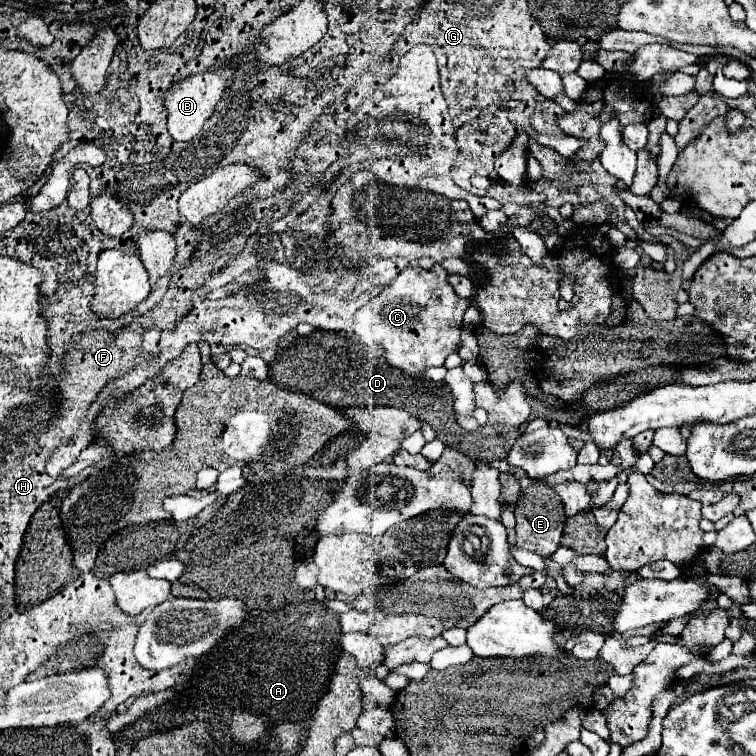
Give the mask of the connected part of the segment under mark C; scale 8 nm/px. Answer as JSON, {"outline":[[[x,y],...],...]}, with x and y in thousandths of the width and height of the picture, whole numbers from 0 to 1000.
{"outline":[[[573,351],[570,356],[549,356],[549,353],[544,353],[544,356],[536,356],[536,358],[530,358],[530,364],[525,364],[515,377],[499,377],[507,378],[507,384],[501,390],[488,390],[488,396],[467,414],[467,419],[464,419],[464,430],[459,433],[459,435],[454,435],[454,438],[466,438],[468,451],[475,451],[475,454],[480,454],[480,456],[485,456],[485,462],[499,462],[503,467],[508,463],[512,478],[515,478],[515,483],[520,483],[520,485],[525,485],[525,488],[530,488],[530,491],[536,491],[536,493],[554,493],[554,496],[560,496],[560,491],[565,488],[565,485],[583,485],[586,480],[589,480],[589,472],[594,470],[594,467],[599,467],[602,464],[602,459],[604,459],[604,454],[607,454],[607,443],[610,443],[610,435],[612,435],[612,417],[615,417],[615,411],[620,409],[620,403],[623,403],[623,398],[620,396],[612,396],[612,393],[607,393],[604,388],[602,388],[602,382],[594,377],[594,372],[591,372],[591,358],[583,353],[583,351]]]}

